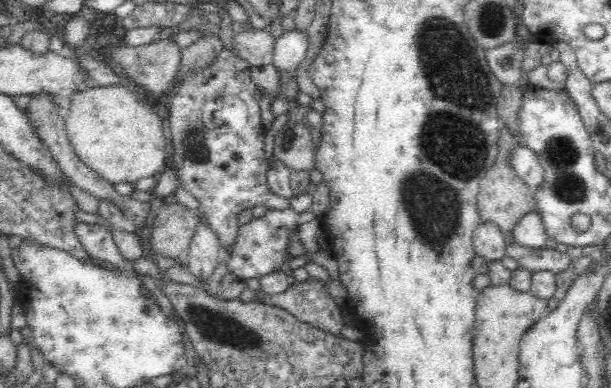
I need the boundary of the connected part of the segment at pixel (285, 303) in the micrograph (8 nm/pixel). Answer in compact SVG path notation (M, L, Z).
M309 278L305 282L293 283L285 292L273 296L259 295L266 304L281 307L315 328L339 334L344 325L339 305L320 281Z

